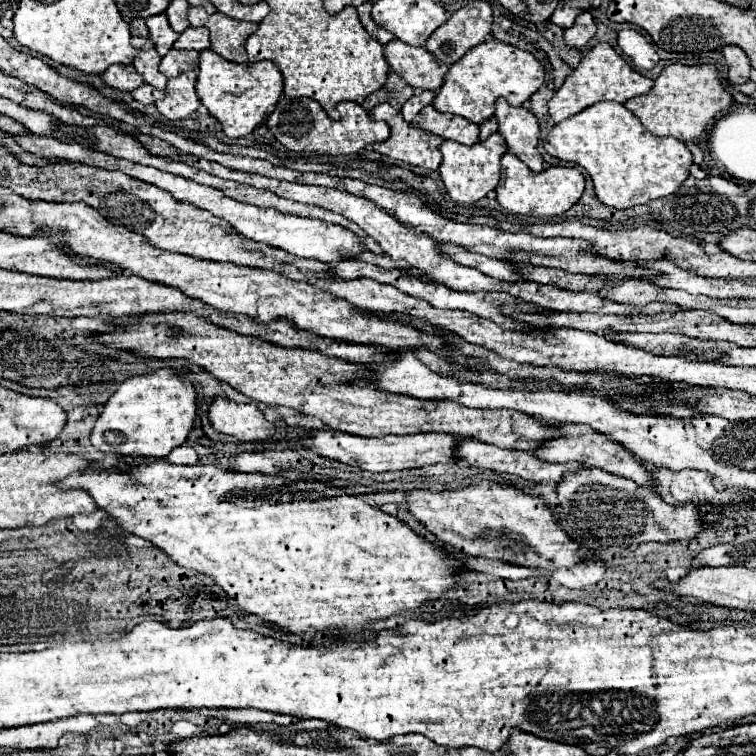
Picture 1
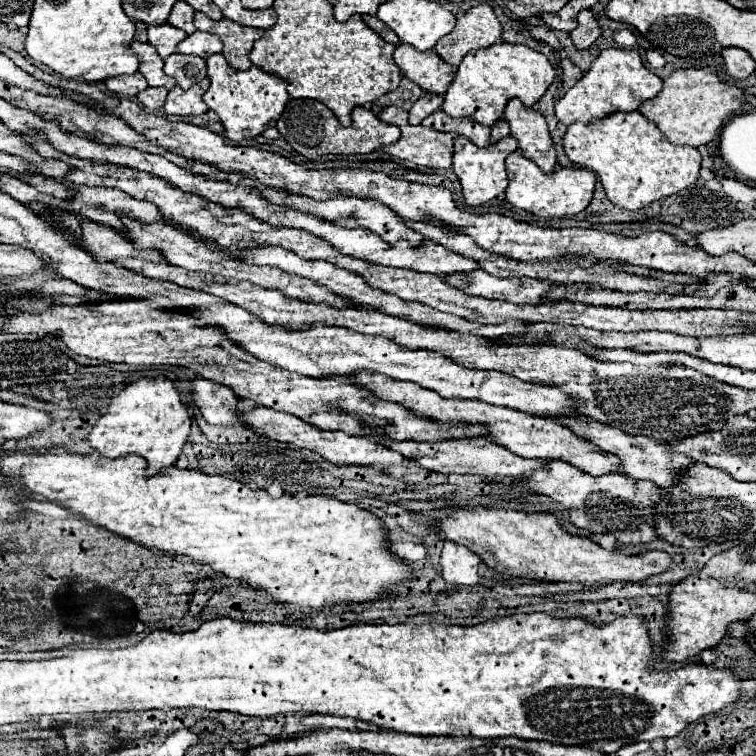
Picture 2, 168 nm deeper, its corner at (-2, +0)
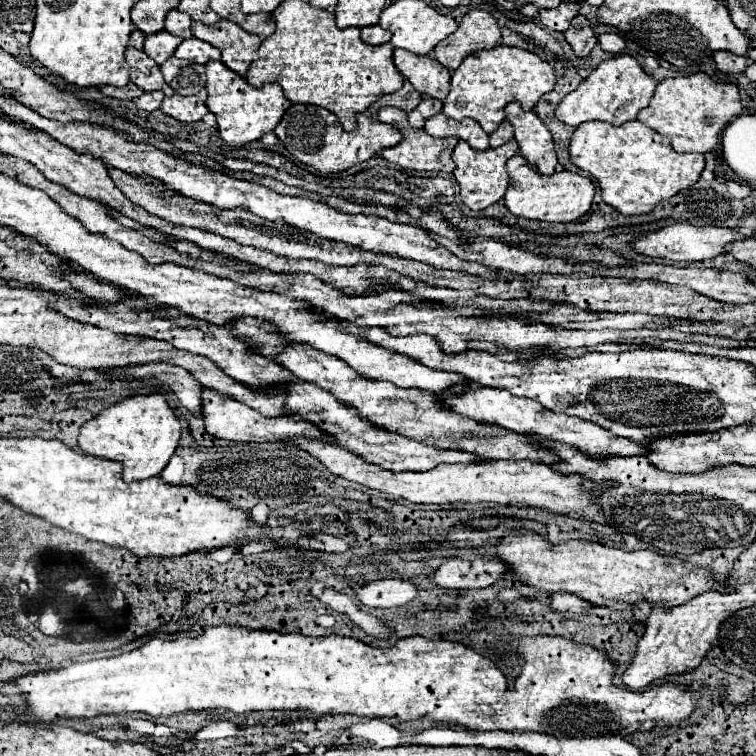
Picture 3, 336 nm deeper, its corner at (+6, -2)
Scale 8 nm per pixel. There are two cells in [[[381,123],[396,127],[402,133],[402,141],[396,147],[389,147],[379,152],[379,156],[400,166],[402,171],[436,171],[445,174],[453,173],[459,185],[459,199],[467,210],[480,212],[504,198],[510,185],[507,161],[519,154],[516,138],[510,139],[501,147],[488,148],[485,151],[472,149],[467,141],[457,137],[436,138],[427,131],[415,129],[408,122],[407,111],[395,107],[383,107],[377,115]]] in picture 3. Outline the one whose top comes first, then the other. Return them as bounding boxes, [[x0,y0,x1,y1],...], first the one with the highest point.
[[377,107,459,174],[452,138,519,212]]

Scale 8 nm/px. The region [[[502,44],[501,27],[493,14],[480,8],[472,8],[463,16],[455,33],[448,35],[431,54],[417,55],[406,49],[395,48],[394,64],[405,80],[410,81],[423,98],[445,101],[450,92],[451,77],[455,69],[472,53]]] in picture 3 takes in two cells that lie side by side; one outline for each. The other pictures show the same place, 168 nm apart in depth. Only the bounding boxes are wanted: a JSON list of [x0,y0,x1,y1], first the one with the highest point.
[[431,8,502,72],[394,48,453,101]]

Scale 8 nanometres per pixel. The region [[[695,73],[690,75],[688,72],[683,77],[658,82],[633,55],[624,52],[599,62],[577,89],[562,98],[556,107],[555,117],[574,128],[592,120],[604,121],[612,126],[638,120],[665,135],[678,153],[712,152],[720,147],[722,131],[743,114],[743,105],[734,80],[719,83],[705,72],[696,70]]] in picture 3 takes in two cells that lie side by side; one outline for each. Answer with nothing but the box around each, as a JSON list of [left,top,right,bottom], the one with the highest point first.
[[555,52,658,128],[637,70,743,153]]

